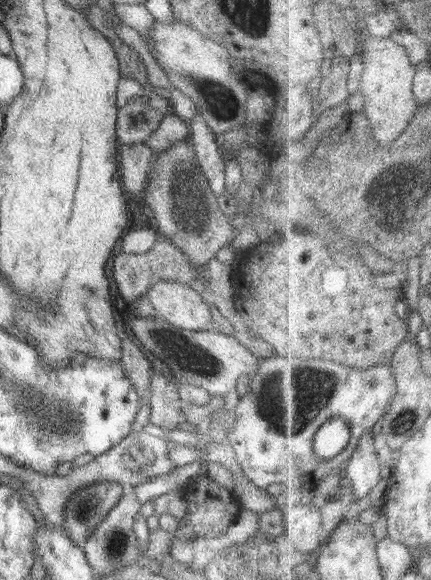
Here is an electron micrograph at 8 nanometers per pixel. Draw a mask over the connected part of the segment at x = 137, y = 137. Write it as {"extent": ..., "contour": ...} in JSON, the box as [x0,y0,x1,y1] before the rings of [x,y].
{"extent":[117,97,163,145],"contour":[[[142,97],[134,98],[129,104],[118,107],[117,138],[128,145],[146,143],[153,131],[159,127],[163,117],[147,100]]]}

